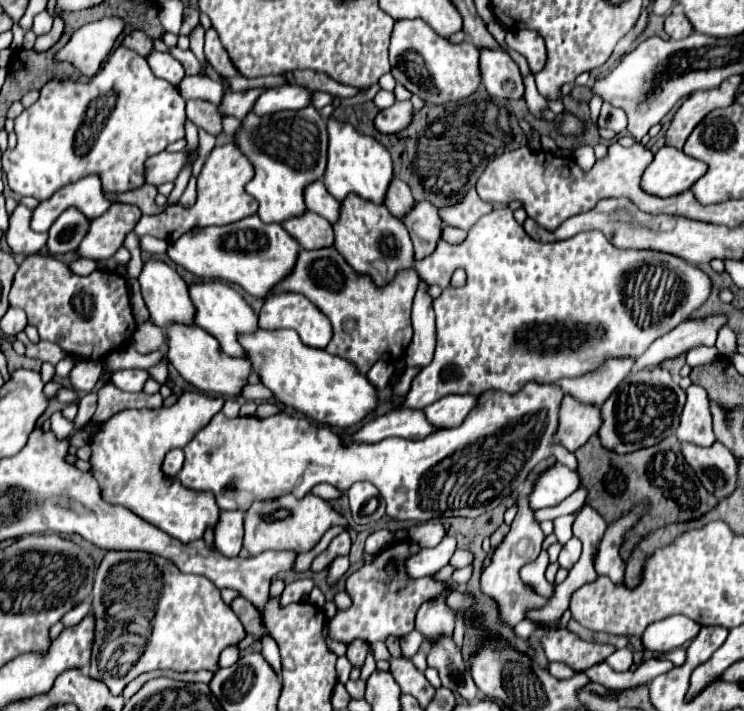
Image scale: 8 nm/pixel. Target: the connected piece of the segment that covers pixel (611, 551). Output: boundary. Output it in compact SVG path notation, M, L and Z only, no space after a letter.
M642 502L642 508L636 506L628 516L622 516L612 526L608 526L608 530L598 546L596 560L594 560L594 568L600 576L608 576L616 584L624 582L624 560L620 558L618 548L620 548L620 542L624 540L626 530L632 528L636 524L636 518L640 518L642 512L646 510L646 504L648 502Z

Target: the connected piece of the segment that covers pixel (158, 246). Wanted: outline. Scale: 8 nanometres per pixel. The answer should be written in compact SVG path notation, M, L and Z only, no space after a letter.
M143 236L139 239L140 249L154 253L162 254L165 253L168 247L166 240L161 240L152 236Z

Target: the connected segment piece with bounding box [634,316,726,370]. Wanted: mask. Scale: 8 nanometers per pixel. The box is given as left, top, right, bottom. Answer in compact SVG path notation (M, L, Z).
M710 316L704 320L688 320L684 324L678 324L672 332L656 338L652 346L636 358L634 370L658 366L666 358L674 358L682 352L688 352L696 346L714 346L718 330L726 324L724 316Z

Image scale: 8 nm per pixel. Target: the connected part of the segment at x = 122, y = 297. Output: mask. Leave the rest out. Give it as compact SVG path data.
M40 252L26 256L24 262L20 264L14 276L12 290L10 290L10 306L22 308L28 316L28 324L34 324L38 328L40 338L58 344L72 358L82 356L86 360L102 362L110 352L116 352L118 348L128 346L136 330L136 320L132 314L128 284L124 276L110 270L94 270L88 276L78 276L62 260L50 254L40 254Z

